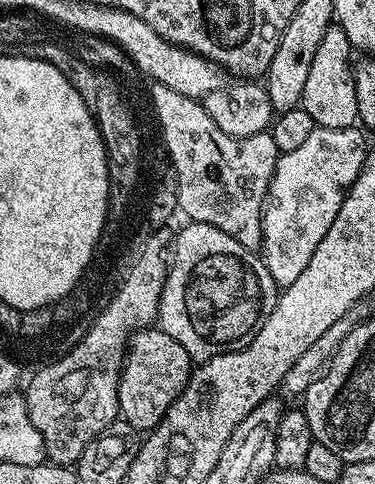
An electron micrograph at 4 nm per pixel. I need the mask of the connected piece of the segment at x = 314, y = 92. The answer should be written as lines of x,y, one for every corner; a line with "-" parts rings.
332,25
321,37
317,53
313,56
313,65
309,69
309,78
305,81
302,109
313,117
317,127
325,129
345,129
359,123
357,113
357,89
353,81
353,48
349,37
337,25

